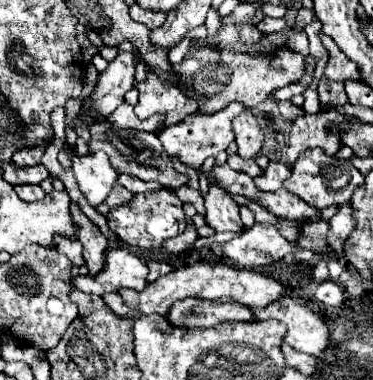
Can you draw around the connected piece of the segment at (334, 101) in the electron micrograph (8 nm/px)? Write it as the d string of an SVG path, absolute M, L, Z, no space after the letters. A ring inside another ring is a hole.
M325 75L321 77L317 91L319 91L319 99L321 99L321 107L323 107L323 109L343 107L345 103L349 103L349 99L347 99L347 95L345 95L343 83L331 81L331 79L327 79Z

